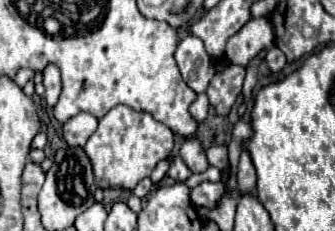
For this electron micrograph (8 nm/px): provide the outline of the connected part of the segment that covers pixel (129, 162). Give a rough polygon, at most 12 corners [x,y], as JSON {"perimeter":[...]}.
{"perimeter":[[115,106],[85,144],[101,188],[133,190],[173,132]]}

